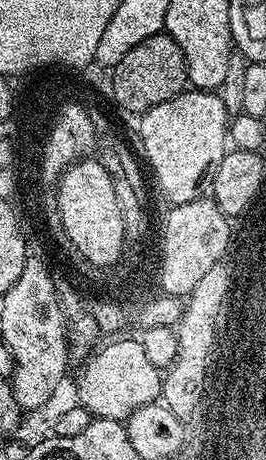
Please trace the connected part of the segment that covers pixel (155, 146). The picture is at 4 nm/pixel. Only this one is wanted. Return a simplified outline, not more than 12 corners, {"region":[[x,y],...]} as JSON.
{"region":[[184,90],[139,120],[172,205],[200,199],[229,151],[211,90]]}

